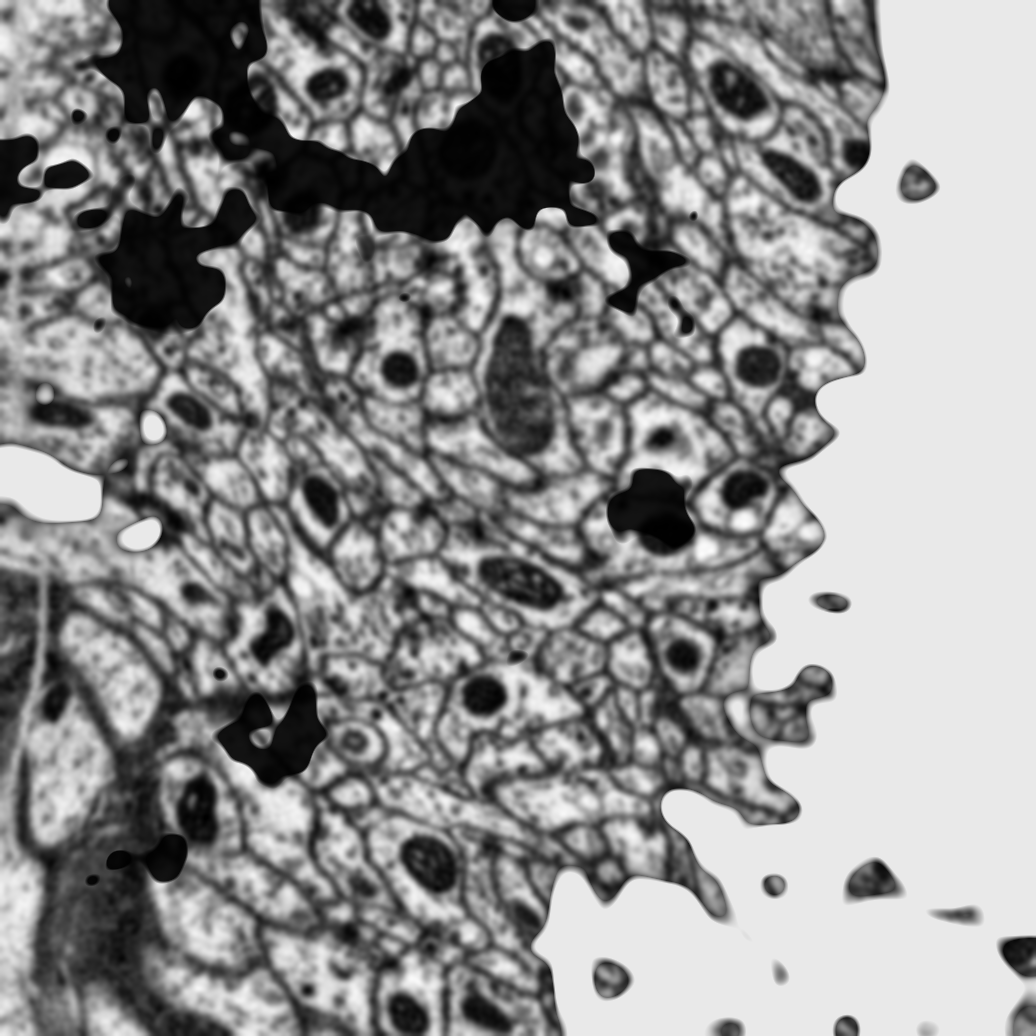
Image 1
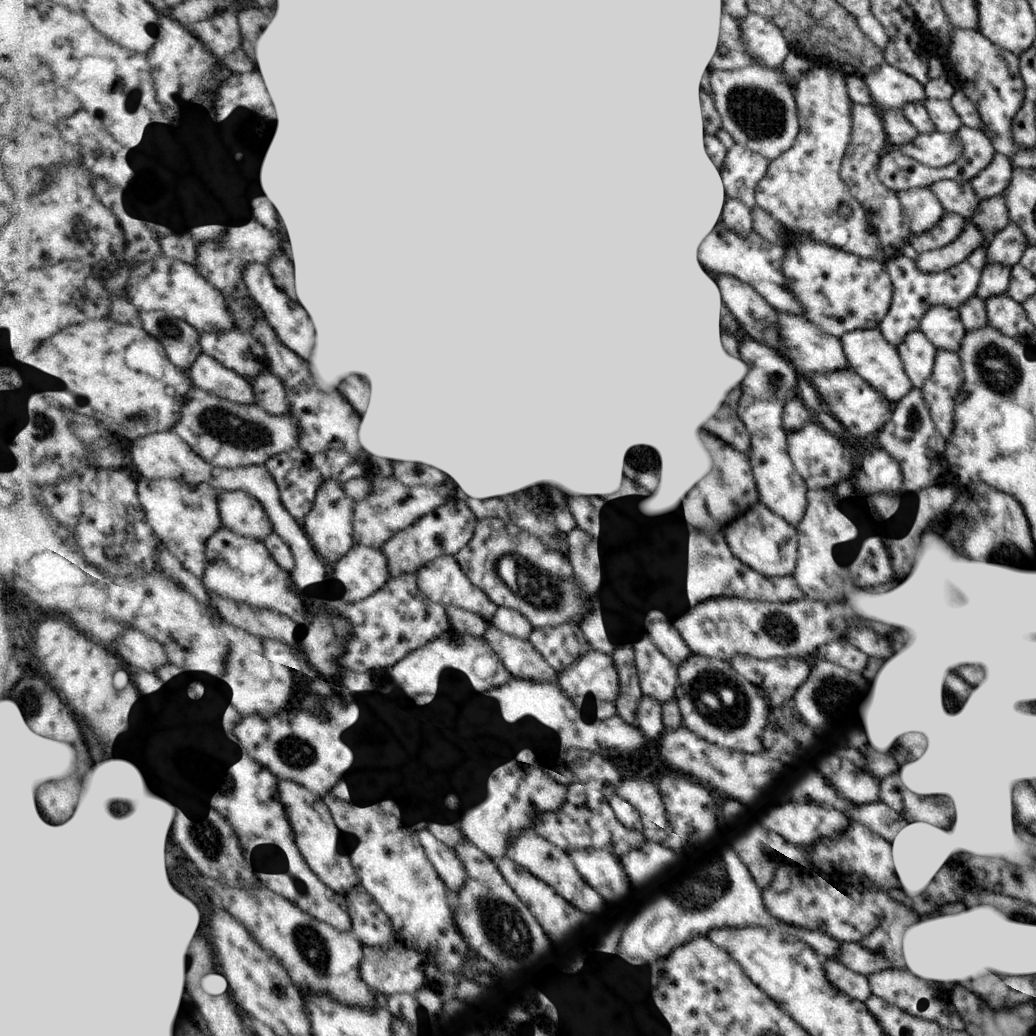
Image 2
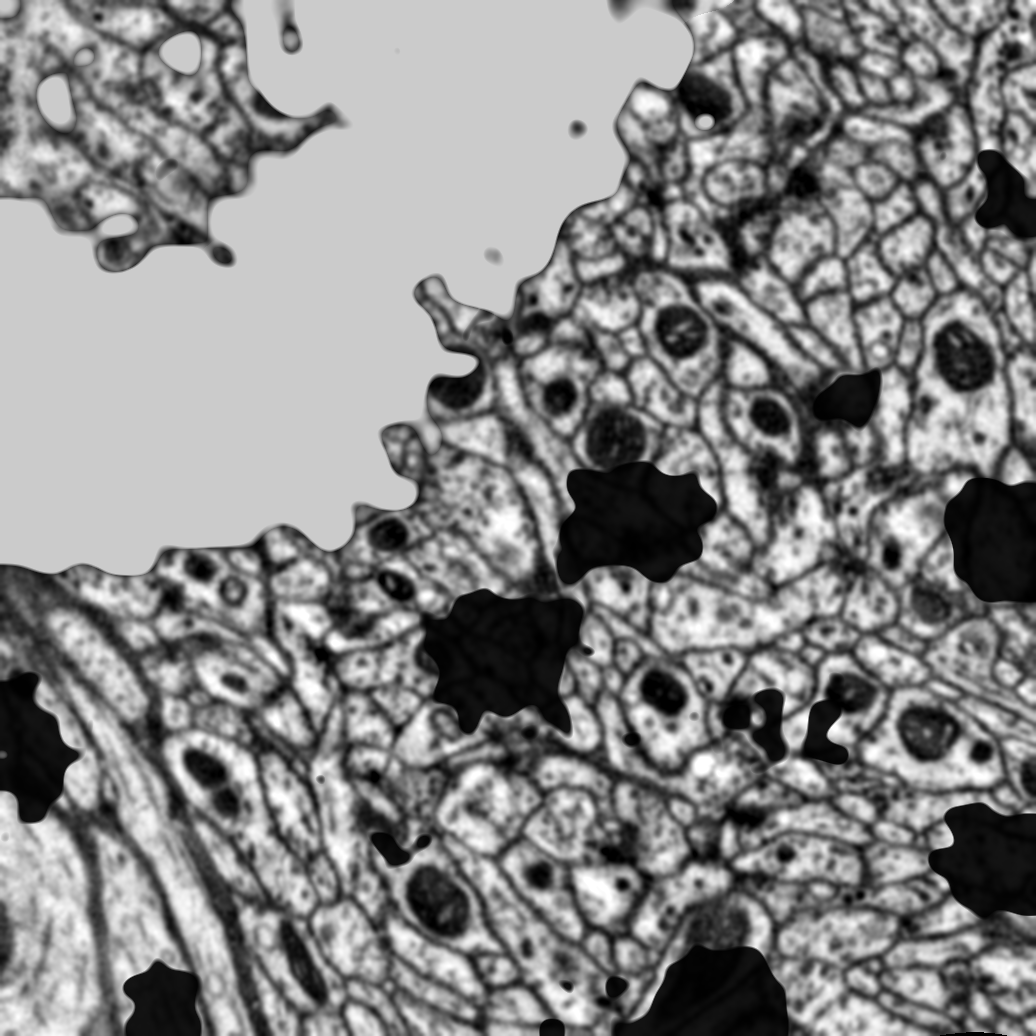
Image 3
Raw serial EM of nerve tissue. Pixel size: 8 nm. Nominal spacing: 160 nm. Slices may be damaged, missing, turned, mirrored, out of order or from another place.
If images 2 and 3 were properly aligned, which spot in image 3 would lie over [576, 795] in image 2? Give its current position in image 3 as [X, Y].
[554, 797]

